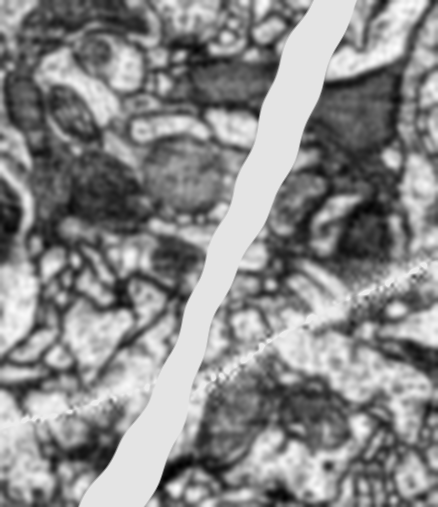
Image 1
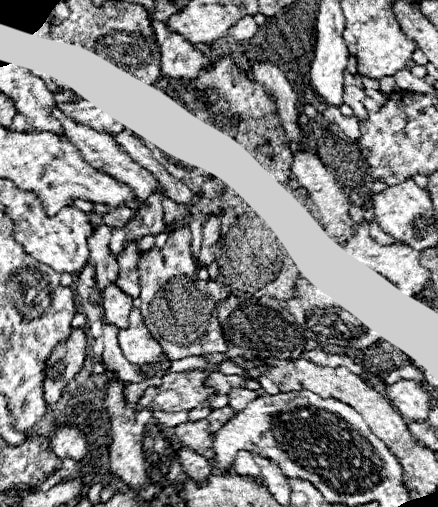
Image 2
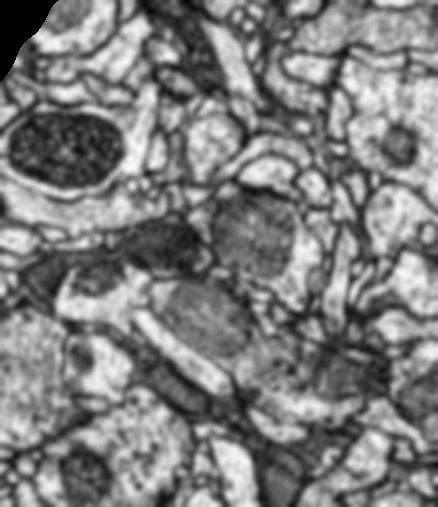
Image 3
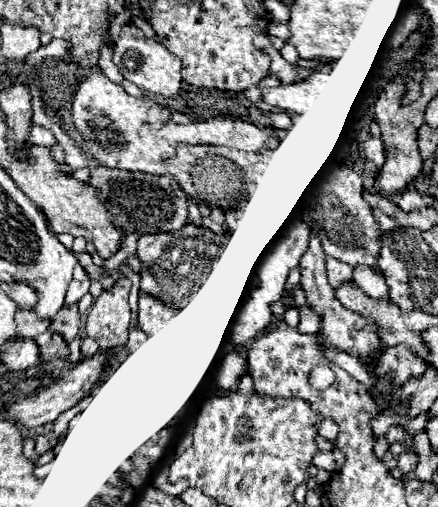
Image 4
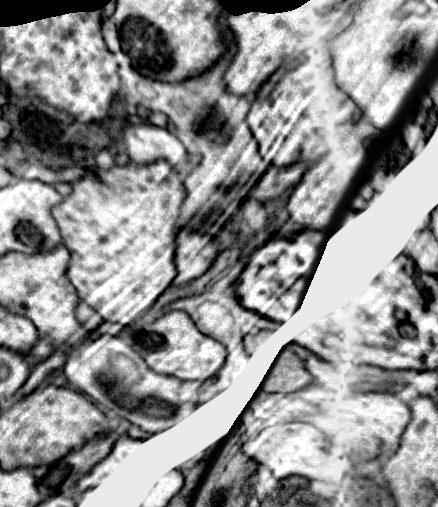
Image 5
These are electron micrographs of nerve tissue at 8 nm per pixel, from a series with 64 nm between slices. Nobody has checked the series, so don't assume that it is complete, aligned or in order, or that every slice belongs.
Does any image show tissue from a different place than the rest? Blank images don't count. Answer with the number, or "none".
5

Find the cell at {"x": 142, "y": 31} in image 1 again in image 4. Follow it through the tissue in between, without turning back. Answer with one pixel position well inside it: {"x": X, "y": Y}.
{"x": 84, "y": 16}

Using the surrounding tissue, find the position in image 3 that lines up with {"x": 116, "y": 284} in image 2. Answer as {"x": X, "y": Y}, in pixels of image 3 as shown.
{"x": 329, "y": 213}

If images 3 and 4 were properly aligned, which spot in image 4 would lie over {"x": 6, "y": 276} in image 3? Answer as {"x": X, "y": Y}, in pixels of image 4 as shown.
{"x": 27, "y": 55}

